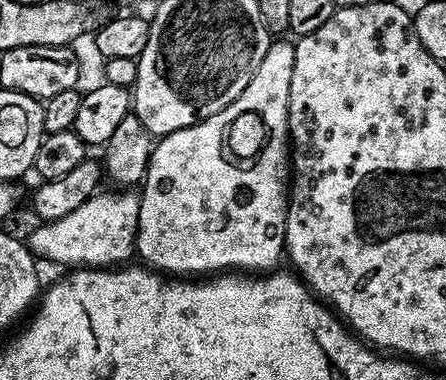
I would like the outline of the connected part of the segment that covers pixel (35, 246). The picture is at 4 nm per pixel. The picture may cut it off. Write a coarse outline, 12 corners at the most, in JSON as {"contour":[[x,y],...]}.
{"contour":[[92,195],[40,222],[31,254],[111,269],[136,254],[139,195]]}

